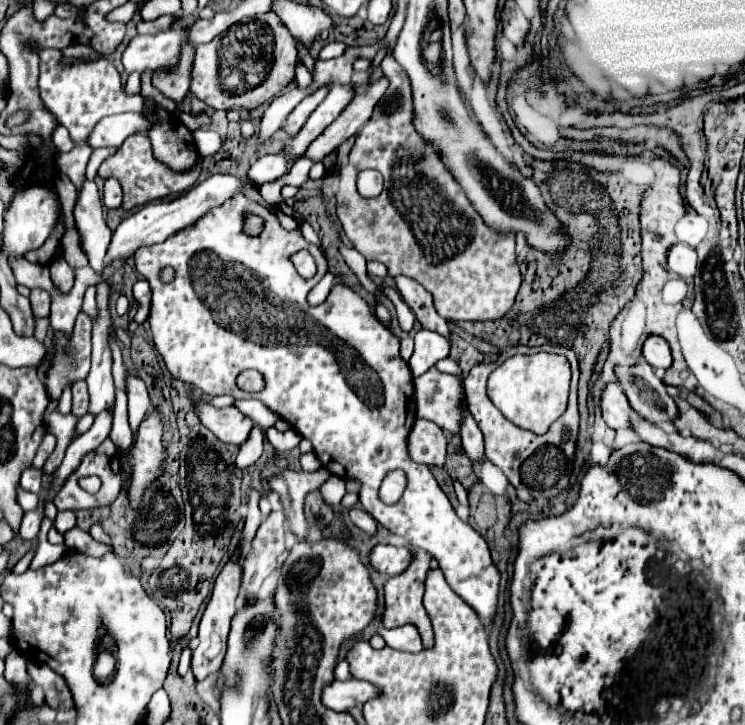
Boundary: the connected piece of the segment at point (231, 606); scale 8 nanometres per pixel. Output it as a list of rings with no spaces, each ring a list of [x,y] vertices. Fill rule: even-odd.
[[[236,551],[228,563],[222,567],[220,575],[216,577],[214,593],[210,597],[210,603],[206,605],[206,611],[200,621],[200,631],[198,631],[198,647],[192,653],[192,671],[198,681],[202,681],[208,673],[218,671],[226,653],[226,639],[230,631],[230,619],[234,617],[238,609],[238,595],[240,595],[240,579],[242,579],[242,567],[240,567],[242,555]]]

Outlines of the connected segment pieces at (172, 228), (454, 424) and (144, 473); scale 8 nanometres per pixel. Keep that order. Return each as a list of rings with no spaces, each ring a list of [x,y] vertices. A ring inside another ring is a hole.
[[[210,175],[206,181],[202,181],[200,185],[192,187],[188,193],[180,195],[178,199],[174,201],[168,201],[168,203],[150,203],[146,207],[142,207],[140,211],[132,213],[128,219],[124,219],[116,233],[112,235],[110,243],[110,249],[106,254],[104,263],[105,267],[108,267],[110,263],[117,259],[128,259],[136,249],[140,247],[146,247],[146,245],[154,245],[154,243],[162,243],[166,241],[168,237],[172,237],[174,233],[194,225],[198,219],[202,219],[206,213],[210,213],[212,209],[224,205],[228,199],[232,199],[234,195],[242,193],[244,189],[244,181],[234,177],[234,175]]]
[[[432,367],[422,377],[414,379],[414,389],[418,417],[434,421],[438,427],[460,435],[464,411],[468,411],[462,381]]]
[[[156,413],[146,417],[138,429],[138,441],[132,451],[132,487],[130,499],[132,507],[138,507],[146,485],[156,479],[164,469],[166,451],[162,447],[162,423]]]

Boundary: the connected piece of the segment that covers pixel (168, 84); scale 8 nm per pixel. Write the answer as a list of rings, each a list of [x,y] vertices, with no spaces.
[[[184,45],[184,55],[180,59],[180,67],[172,75],[154,75],[152,85],[160,89],[166,97],[174,101],[182,101],[184,95],[188,93],[188,71],[192,67],[192,55],[194,47]]]

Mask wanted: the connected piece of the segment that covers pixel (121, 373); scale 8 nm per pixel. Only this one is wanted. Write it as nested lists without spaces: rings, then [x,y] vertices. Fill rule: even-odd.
[[[112,339],[112,343],[110,343],[110,345],[112,345],[112,376],[114,379],[114,385],[126,392],[126,368],[123,363],[121,348],[116,345],[116,339]]]

